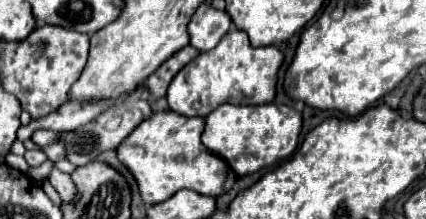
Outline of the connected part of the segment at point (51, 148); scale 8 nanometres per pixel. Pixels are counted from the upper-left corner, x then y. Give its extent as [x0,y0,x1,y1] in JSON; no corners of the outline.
[42,143,64,161]

